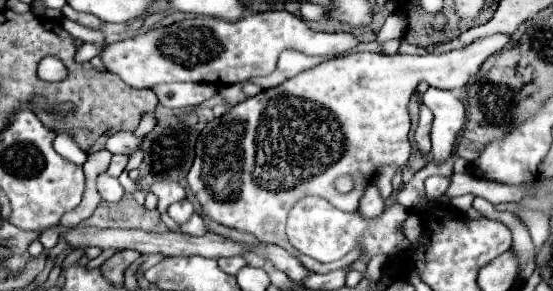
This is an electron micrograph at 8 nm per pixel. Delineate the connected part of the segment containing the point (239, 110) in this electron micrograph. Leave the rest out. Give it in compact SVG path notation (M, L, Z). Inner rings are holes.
M493 34L483 40L473 42L467 48L459 48L441 56L425 54L425 56L385 56L385 54L345 54L333 60L327 60L315 68L309 68L289 80L285 80L277 88L263 90L257 96L251 96L237 106L233 106L221 118L211 120L199 140L197 140L197 156L189 170L189 188L197 196L201 204L201 212L205 218L211 218L227 228L235 228L241 232L253 234L259 242L269 242L285 248L291 256L301 260L305 268L317 274L327 274L339 268L347 268L359 258L359 252L349 252L345 258L323 264L309 256L299 254L287 240L285 234L285 218L289 208L301 200L303 196L321 196L333 202L341 210L357 210L363 188L375 176L375 170L383 164L405 164L409 158L409 114L407 104L411 94L417 90L419 82L427 82L429 86L439 86L443 90L461 90L471 76L475 76L481 64L495 52L503 50L509 44L509 36ZM341 174L349 174L355 182L355 190L341 194L335 188L335 180Z

